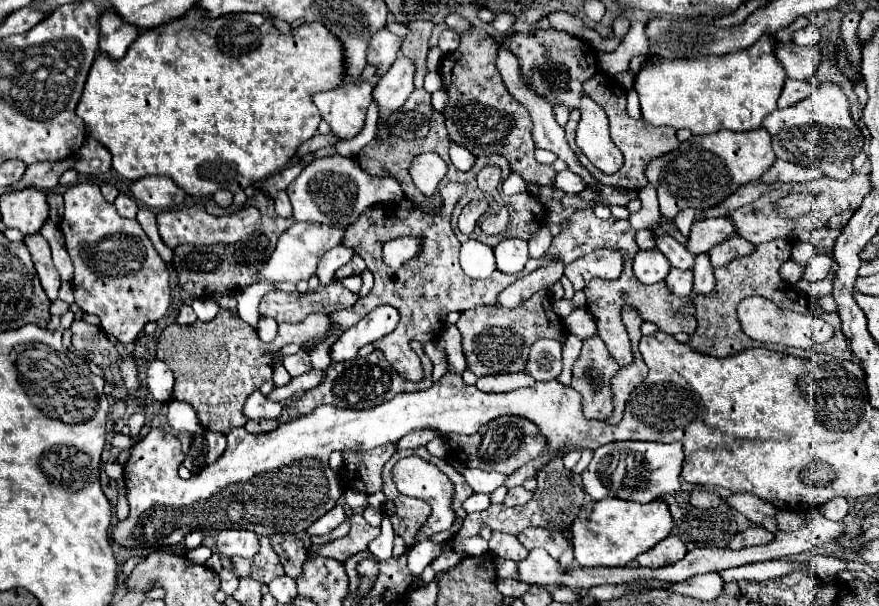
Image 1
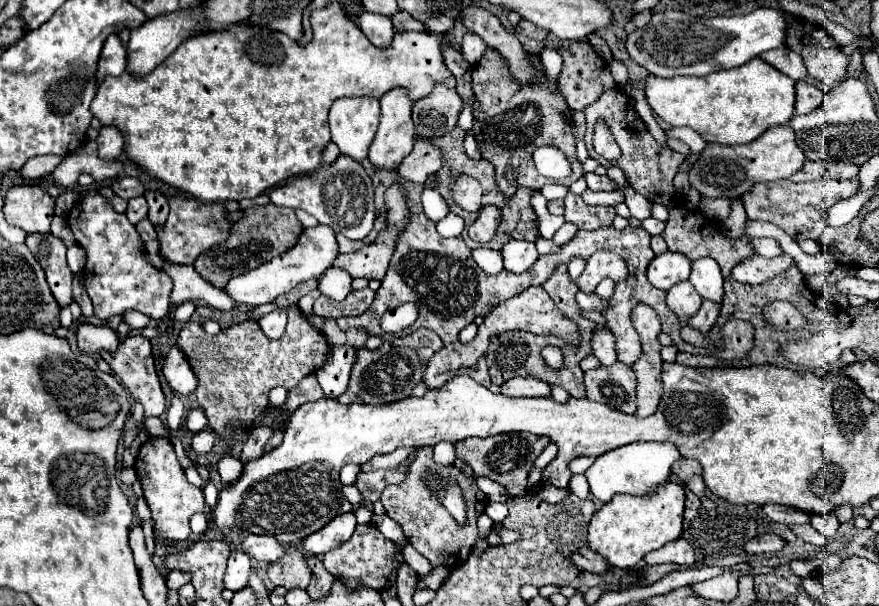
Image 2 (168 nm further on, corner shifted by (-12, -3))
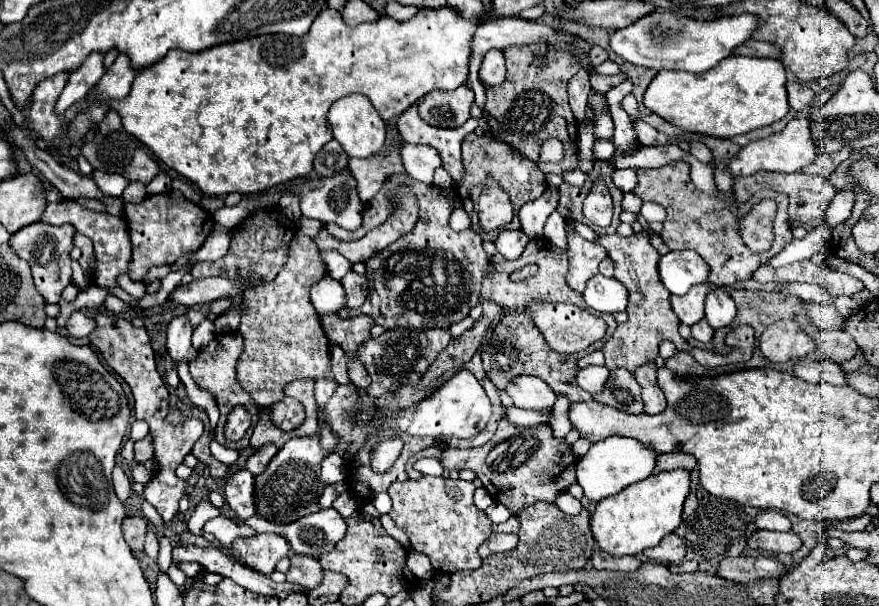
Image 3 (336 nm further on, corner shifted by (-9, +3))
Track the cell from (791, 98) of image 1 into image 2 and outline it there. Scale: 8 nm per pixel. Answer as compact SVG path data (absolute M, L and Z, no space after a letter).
M799 80L795 84L795 90L797 90L795 114L809 114L813 108L819 106L819 102L823 102L823 92L805 80Z

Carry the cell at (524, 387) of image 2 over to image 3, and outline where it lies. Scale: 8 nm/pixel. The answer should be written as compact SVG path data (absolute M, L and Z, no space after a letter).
M520 376L508 384L508 396L514 400L518 408L530 408L538 412L552 410L556 402L556 394L548 384L544 384L536 376Z

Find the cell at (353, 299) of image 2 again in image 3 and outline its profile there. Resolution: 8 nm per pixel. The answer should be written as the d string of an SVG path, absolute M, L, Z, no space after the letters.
M350 270L350 272L342 278L342 286L344 286L346 296L348 296L348 308L360 308L362 302L364 302L364 298L368 296L366 278Z

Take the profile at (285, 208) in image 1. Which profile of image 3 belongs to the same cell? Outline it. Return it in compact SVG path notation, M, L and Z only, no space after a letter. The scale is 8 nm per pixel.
M300 218L298 220L298 228L306 234L306 236L310 236L312 240L316 238L316 234L320 232L320 228L322 228L322 222L318 222L318 220L310 220L310 218Z

